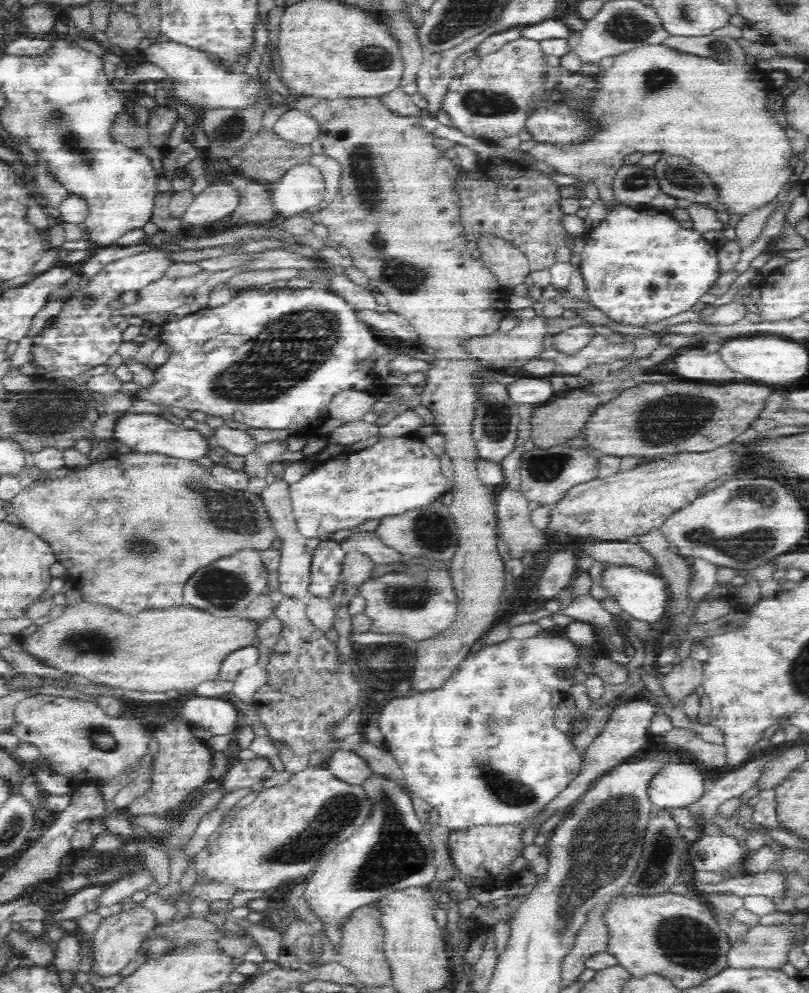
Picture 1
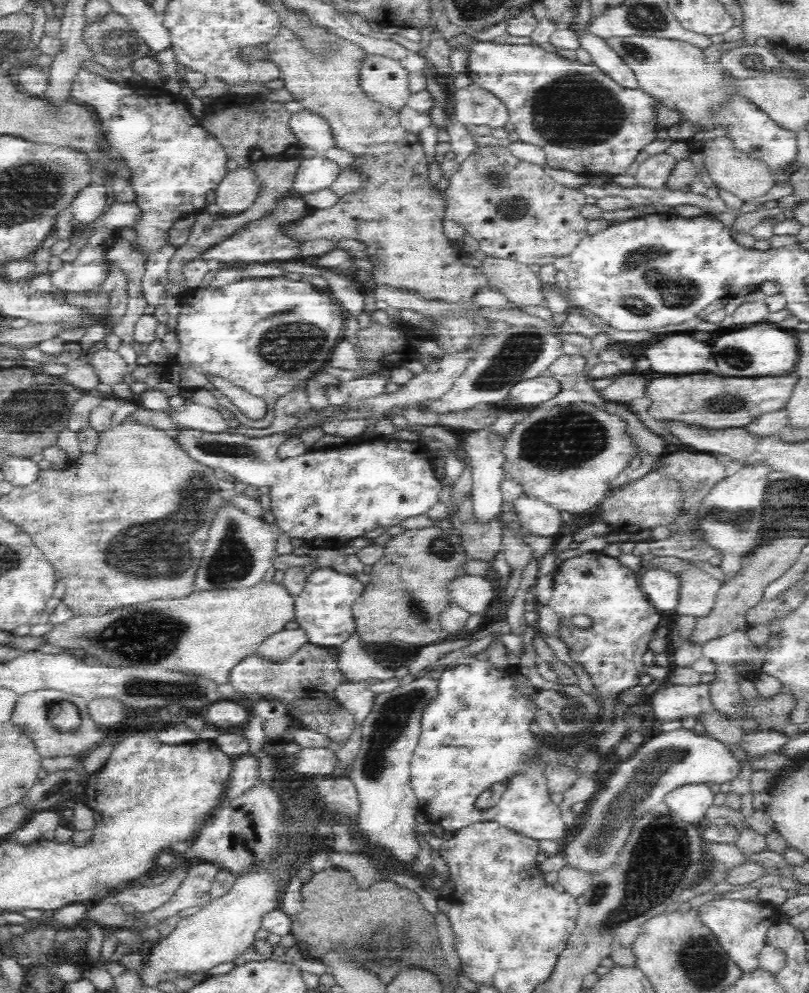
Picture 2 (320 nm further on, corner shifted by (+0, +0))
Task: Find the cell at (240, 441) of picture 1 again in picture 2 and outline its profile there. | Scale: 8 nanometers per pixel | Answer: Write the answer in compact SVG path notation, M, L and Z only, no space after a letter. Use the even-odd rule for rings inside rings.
M186 402L184 405L176 408L169 407L167 414L172 417L180 427L214 434L220 432L228 433L228 421L222 417L219 409Z

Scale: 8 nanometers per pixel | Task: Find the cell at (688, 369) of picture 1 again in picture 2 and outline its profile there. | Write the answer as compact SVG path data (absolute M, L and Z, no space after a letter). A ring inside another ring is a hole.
M682 334L680 336L668 336L662 342L650 346L646 350L646 356L650 358L652 370L662 372L662 374L696 374L696 372L704 372L706 366L714 366L713 362L710 362L714 358L710 346L694 340L692 336L682 336Z

